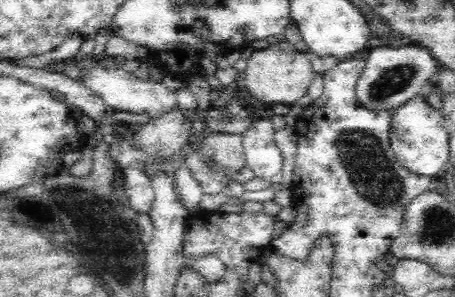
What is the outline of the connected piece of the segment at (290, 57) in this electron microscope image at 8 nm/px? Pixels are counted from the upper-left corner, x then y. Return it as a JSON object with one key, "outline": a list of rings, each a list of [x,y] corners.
{"outline":[[[281,40],[268,47],[255,50],[247,59],[244,71],[244,81],[248,91],[259,99],[272,105],[285,103],[292,105],[306,93],[310,81],[315,78],[310,52],[302,52],[288,40]]]}

